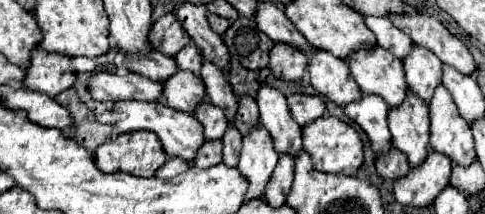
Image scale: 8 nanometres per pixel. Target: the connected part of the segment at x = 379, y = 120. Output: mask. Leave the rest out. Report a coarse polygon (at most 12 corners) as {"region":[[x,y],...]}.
{"region":[[376,94],[344,106],[376,156],[388,154],[388,106]]}

